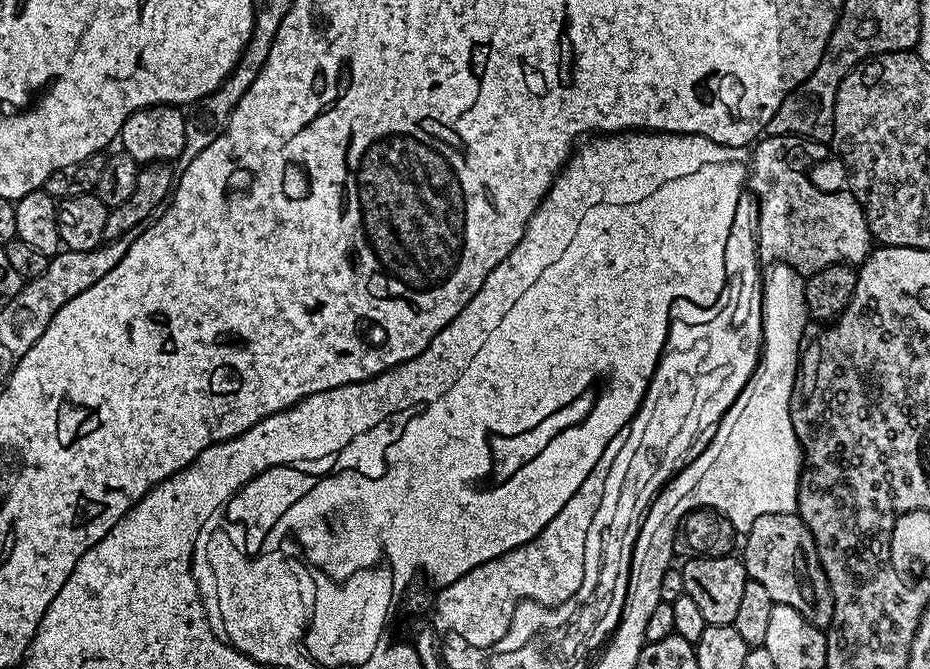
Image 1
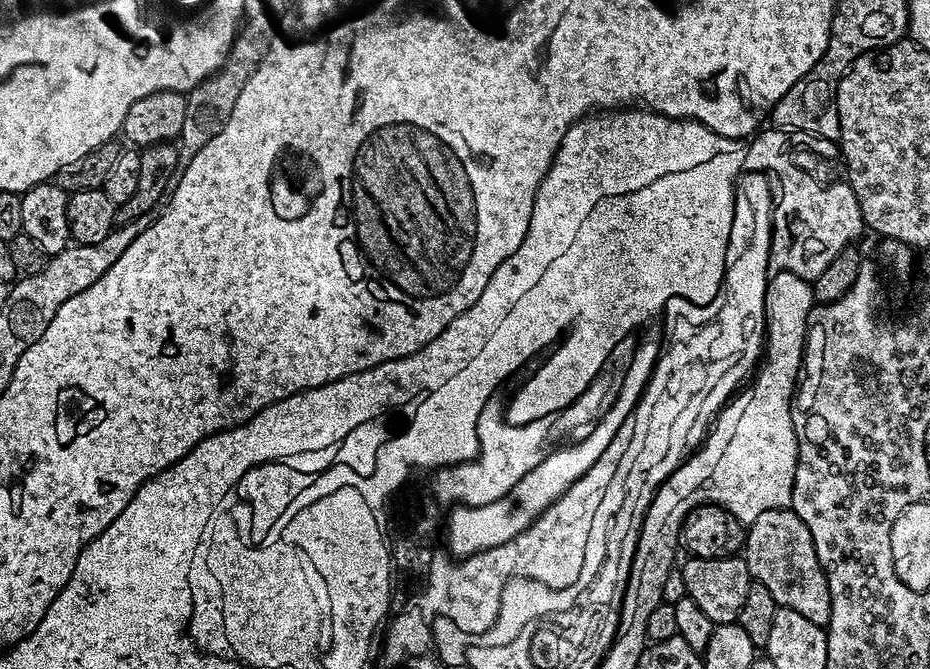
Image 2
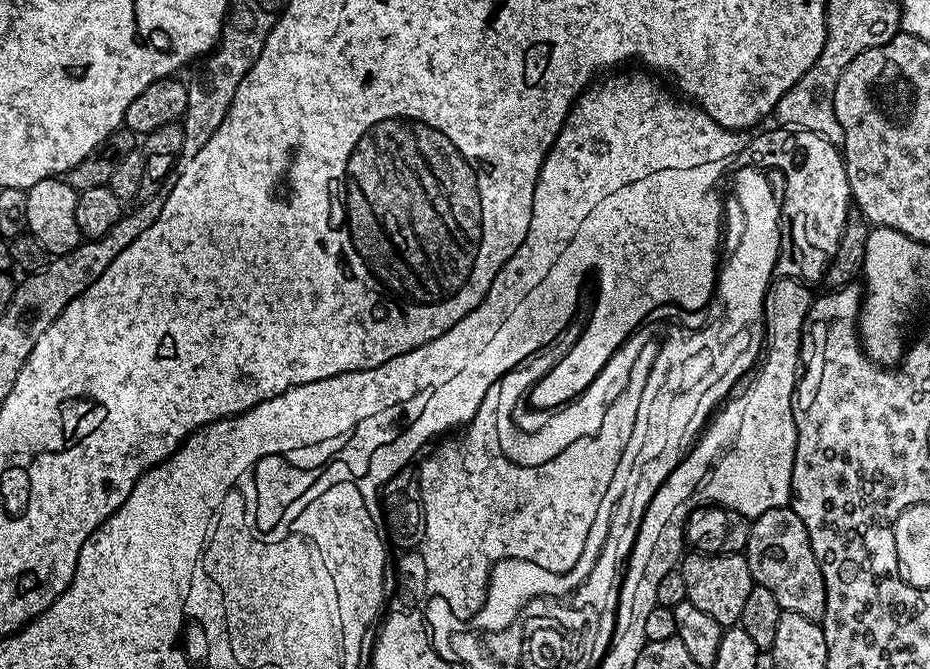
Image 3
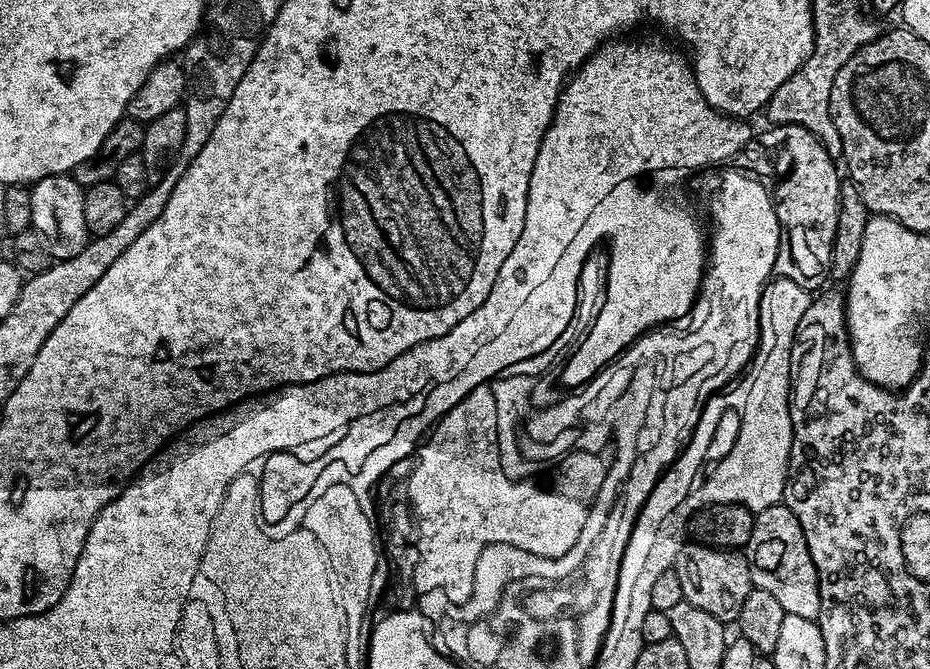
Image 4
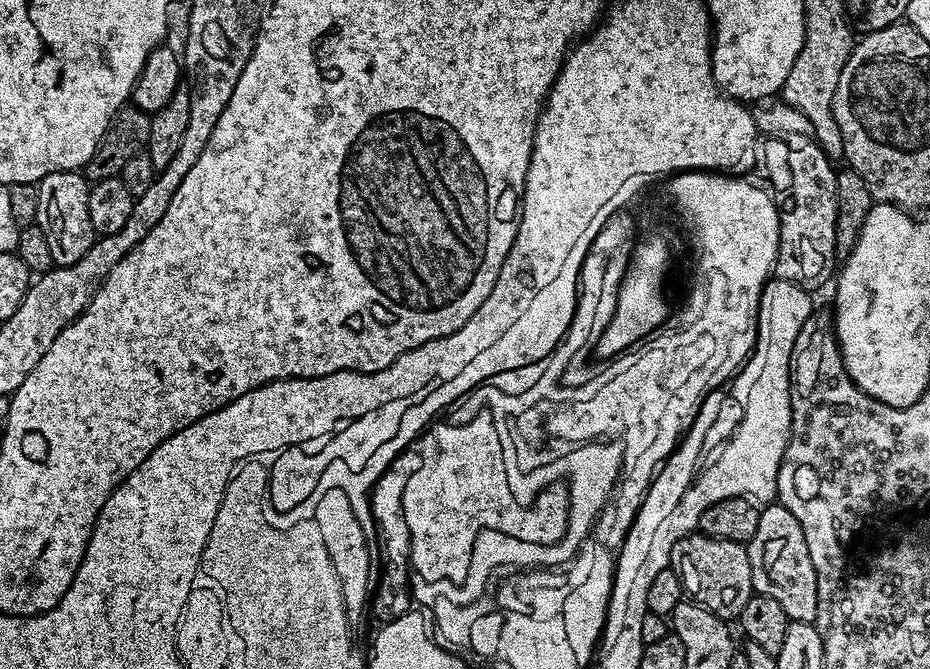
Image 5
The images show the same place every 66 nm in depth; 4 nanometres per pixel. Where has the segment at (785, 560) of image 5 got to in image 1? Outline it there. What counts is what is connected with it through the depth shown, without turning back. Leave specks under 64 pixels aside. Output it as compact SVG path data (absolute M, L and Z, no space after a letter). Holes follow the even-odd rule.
M796 512L762 514L762 518L750 526L743 540L742 559L748 579L762 582L773 604L794 606L794 610L813 626L827 629L832 623L834 598L814 538L799 515Z

